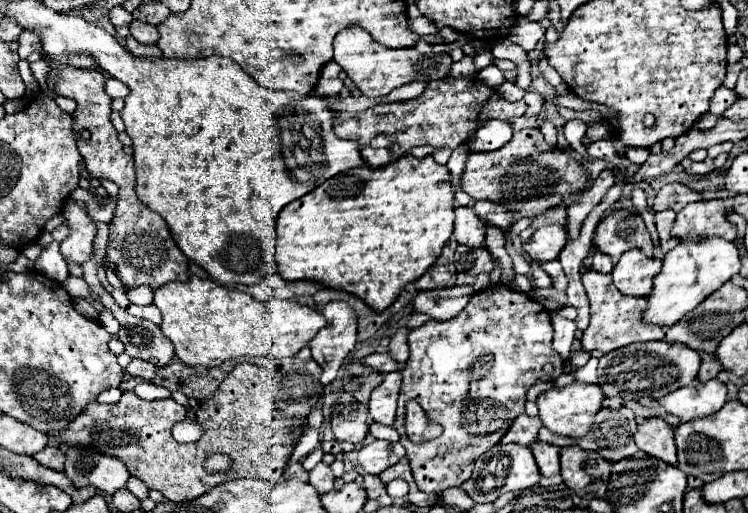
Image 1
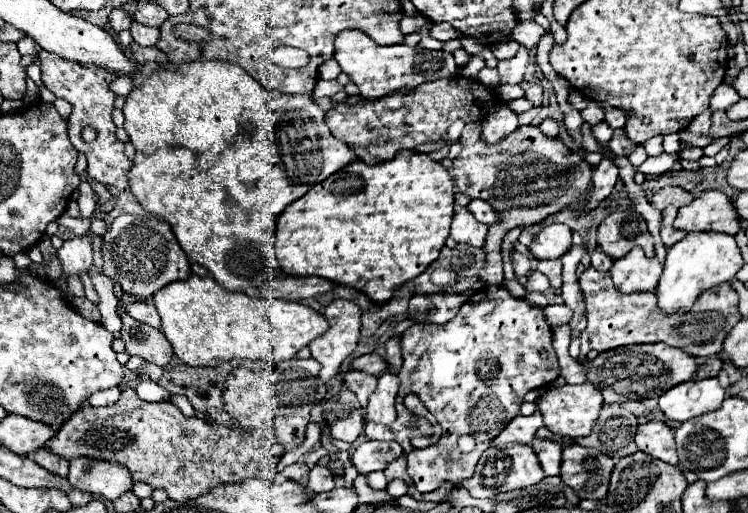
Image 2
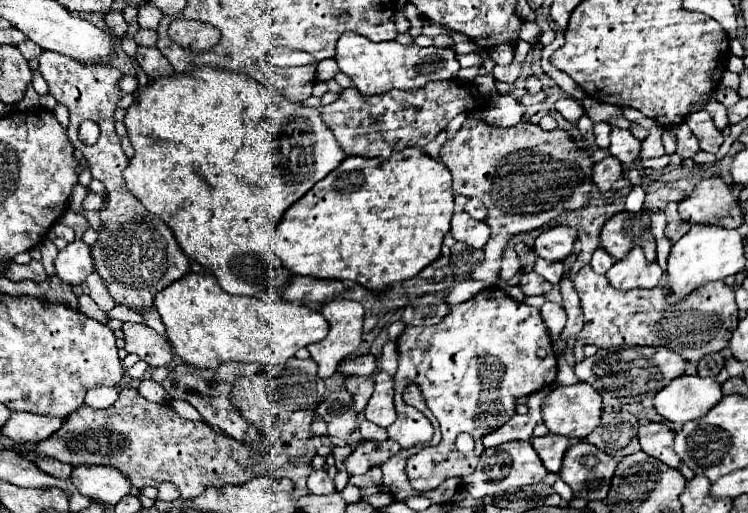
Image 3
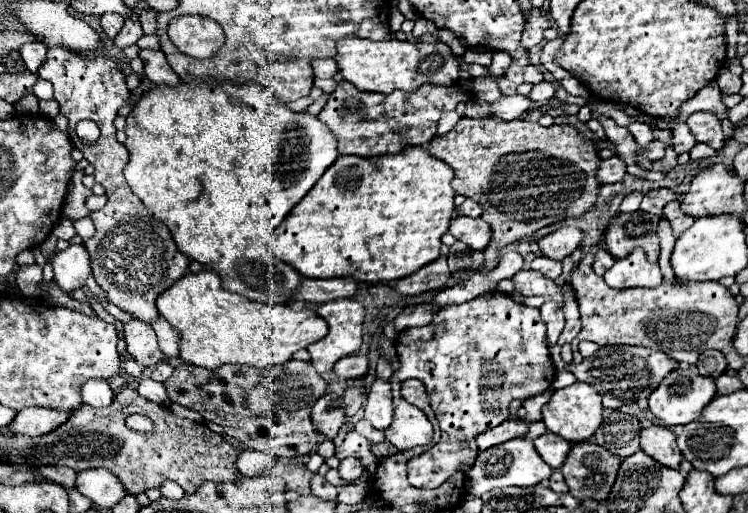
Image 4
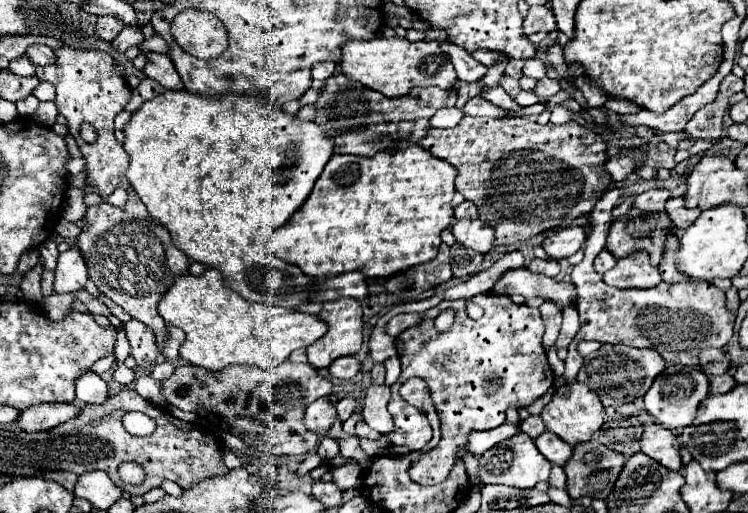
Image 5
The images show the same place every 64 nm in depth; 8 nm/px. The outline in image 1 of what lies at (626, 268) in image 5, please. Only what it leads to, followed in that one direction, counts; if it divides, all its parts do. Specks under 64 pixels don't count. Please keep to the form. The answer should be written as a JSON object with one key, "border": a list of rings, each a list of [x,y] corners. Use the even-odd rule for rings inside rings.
{"border":[[[634,248],[620,256],[612,270],[612,280],[626,296],[648,296],[660,266],[662,262],[658,258],[648,258],[642,254],[642,250]]]}

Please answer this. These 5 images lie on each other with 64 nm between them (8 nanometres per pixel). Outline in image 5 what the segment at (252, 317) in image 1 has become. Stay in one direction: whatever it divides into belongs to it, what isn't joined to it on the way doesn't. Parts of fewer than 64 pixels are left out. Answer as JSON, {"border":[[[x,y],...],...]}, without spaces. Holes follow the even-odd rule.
{"border":[[[208,268],[200,276],[182,274],[174,286],[158,302],[158,314],[172,326],[184,330],[186,340],[180,346],[180,356],[206,370],[222,370],[228,364],[248,364],[258,368],[280,366],[294,350],[308,348],[328,330],[314,314],[276,312],[278,308],[248,302],[224,286],[222,274]]]}

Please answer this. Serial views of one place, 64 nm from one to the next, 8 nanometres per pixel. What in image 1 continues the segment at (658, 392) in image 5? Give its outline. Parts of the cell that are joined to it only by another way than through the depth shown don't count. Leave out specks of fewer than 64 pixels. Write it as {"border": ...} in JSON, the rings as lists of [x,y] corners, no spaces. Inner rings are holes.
{"border":[[[710,380],[706,384],[678,388],[676,392],[666,394],[660,404],[684,422],[718,412],[726,402],[726,392],[726,384],[720,380]]]}

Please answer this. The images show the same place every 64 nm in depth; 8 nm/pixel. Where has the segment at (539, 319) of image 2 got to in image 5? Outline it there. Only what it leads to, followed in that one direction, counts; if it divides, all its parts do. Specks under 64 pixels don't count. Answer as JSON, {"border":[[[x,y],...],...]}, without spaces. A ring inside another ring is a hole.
{"border":[[[478,294],[470,300],[456,302],[444,300],[434,310],[426,312],[426,320],[398,334],[396,348],[402,362],[402,374],[390,386],[392,400],[388,410],[394,418],[394,430],[388,434],[390,444],[420,450],[432,438],[428,418],[398,394],[400,384],[412,376],[418,376],[428,384],[432,402],[442,420],[440,444],[410,466],[410,478],[414,482],[420,482],[422,486],[442,482],[454,468],[454,462],[462,460],[460,450],[466,450],[470,432],[500,426],[506,420],[506,410],[510,406],[524,408],[554,384],[554,372],[548,364],[542,336],[544,320],[538,308],[514,304],[500,294]],[[444,310],[454,310],[456,320],[448,330],[438,332],[434,328],[434,318]]]}

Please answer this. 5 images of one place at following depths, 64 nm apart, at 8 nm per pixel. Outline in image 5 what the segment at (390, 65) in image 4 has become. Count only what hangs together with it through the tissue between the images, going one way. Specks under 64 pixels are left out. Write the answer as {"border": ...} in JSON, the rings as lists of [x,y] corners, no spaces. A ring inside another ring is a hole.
{"border":[[[376,38],[376,40],[350,40],[342,44],[340,58],[342,74],[362,86],[382,92],[386,96],[408,94],[416,86],[452,88],[458,80],[450,56],[440,50],[440,42],[410,42],[406,38]]]}

